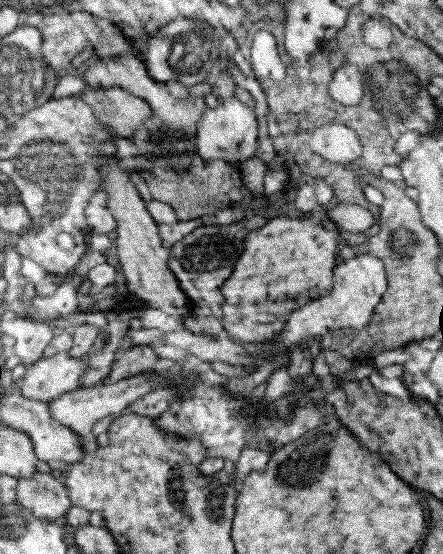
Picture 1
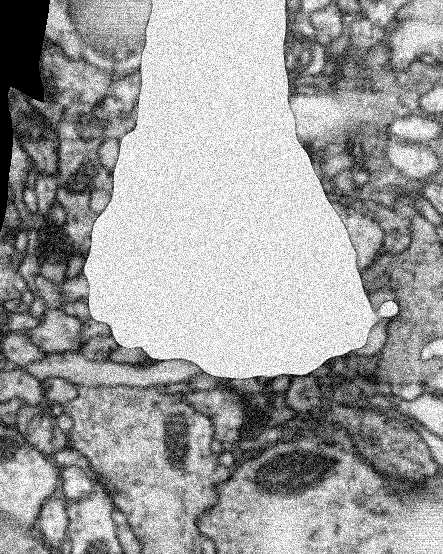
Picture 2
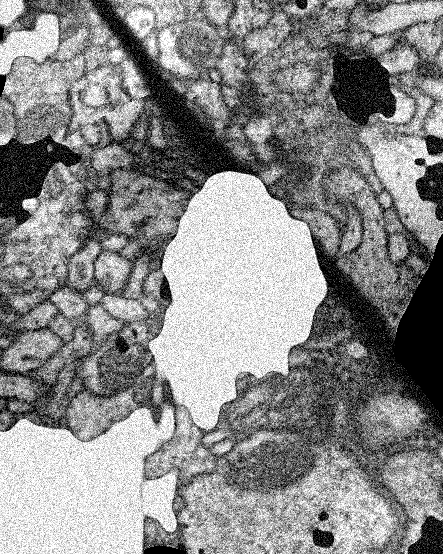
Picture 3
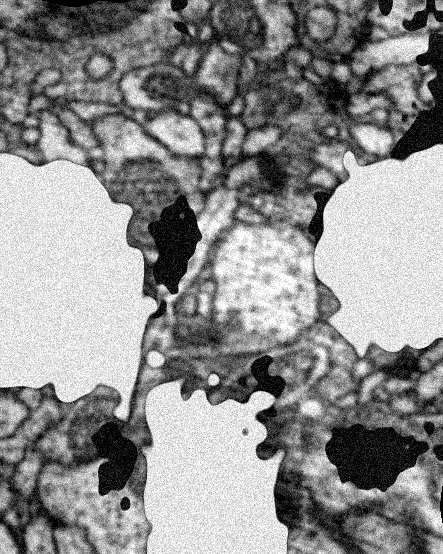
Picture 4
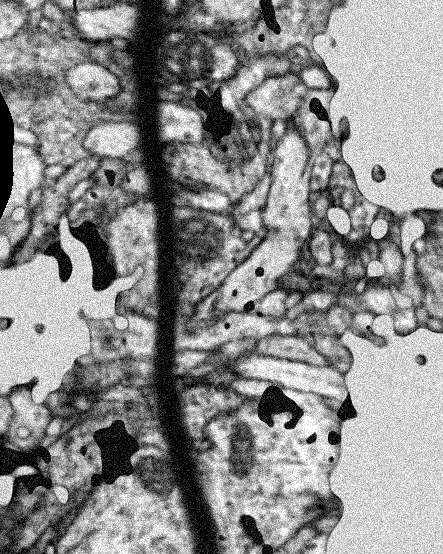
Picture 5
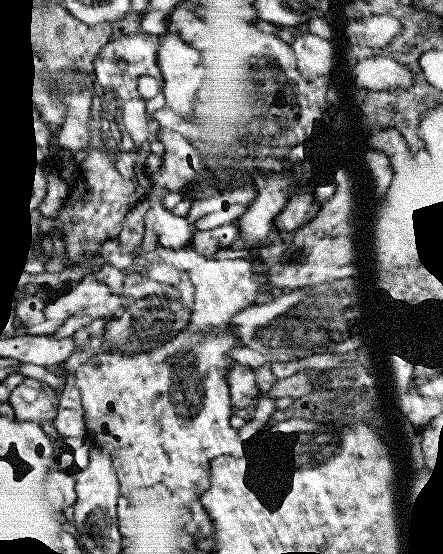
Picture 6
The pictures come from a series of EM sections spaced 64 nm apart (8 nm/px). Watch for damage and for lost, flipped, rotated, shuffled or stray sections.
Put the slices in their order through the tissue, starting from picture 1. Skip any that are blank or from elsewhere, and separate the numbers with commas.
1, 5, 2, 6, 3, 4

